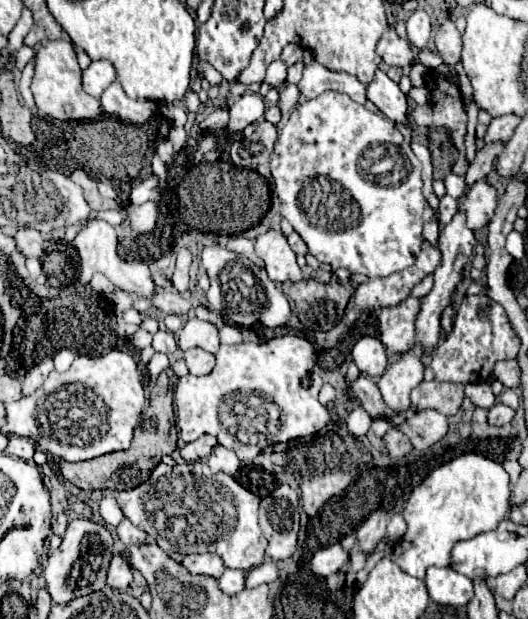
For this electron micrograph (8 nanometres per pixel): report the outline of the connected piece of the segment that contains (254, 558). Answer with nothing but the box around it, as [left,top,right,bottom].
[114,462,268,570]

